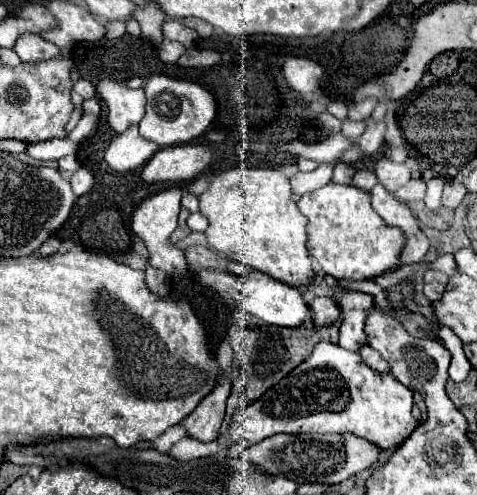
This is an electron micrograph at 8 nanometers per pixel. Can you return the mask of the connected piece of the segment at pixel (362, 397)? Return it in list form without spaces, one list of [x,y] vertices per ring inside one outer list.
[[[319,342],[313,348],[311,356],[305,362],[301,362],[295,370],[291,370],[279,384],[269,388],[259,400],[237,410],[237,414],[233,418],[233,426],[229,428],[227,440],[201,442],[191,436],[185,436],[183,440],[179,440],[179,444],[175,444],[169,450],[169,454],[173,458],[193,460],[193,458],[211,456],[217,452],[229,452],[235,444],[243,444],[243,446],[257,444],[263,438],[269,438],[275,434],[295,434],[297,436],[297,434],[343,434],[343,432],[351,432],[361,438],[367,438],[367,440],[375,442],[377,446],[381,446],[383,450],[393,450],[417,426],[417,422],[411,416],[411,406],[413,406],[413,392],[407,386],[403,386],[401,382],[397,382],[391,374],[375,372],[359,358],[357,352],[345,350],[339,344]]]

